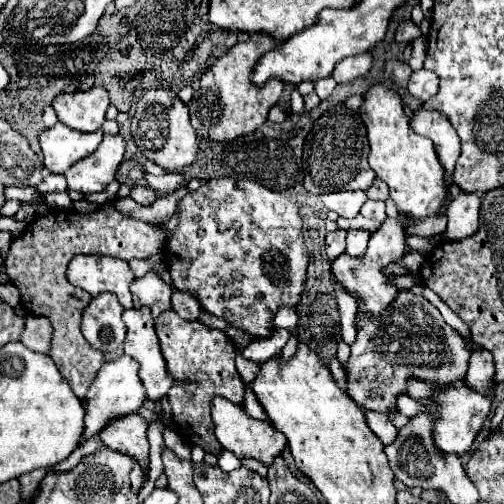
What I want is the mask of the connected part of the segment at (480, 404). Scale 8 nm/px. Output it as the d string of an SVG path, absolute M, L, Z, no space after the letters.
M454 385L448 391L440 391L436 395L438 403L432 407L432 413L436 415L436 423L434 423L434 441L436 445L444 451L444 453L458 453L464 455L470 447L472 441L476 439L476 435L480 433L484 419L490 413L490 397L472 391L470 387L462 385Z

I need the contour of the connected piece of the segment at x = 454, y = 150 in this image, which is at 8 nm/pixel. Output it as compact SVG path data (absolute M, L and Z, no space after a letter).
M420 109L414 113L414 117L410 121L412 121L412 129L418 135L424 135L434 141L434 149L438 153L438 159L440 159L444 171L446 171L446 189L448 189L446 201L454 199L458 189L454 189L456 183L452 179L452 171L456 167L456 159L460 157L460 139L456 135L456 129L438 111Z

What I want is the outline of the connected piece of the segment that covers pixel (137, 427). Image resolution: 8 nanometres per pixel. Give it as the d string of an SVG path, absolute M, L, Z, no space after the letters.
M124 415L116 421L110 421L104 431L100 431L100 439L106 447L114 451L128 453L136 457L144 467L148 467L148 439L146 439L148 423L138 415Z

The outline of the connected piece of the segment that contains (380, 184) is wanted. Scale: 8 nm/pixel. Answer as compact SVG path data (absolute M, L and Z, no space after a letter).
M376 179L374 183L372 183L372 187L366 191L366 195L370 197L370 199L378 199L378 201L386 201L388 199L388 185L384 183L384 181L380 181L380 179Z

